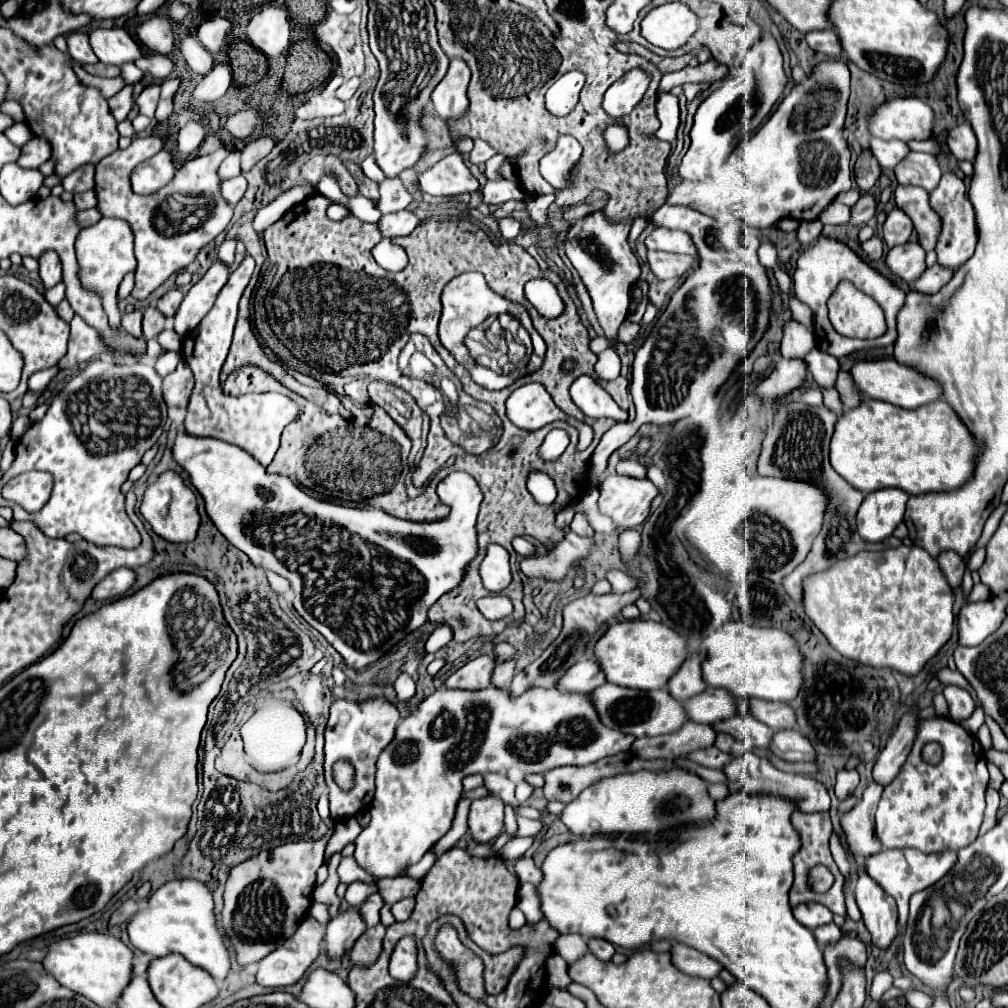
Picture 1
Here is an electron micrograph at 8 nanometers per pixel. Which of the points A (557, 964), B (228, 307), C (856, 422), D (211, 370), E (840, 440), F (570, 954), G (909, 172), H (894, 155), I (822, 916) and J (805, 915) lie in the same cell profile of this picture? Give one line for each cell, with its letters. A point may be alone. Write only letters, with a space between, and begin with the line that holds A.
A
B D
C E
F
G
H
I J

